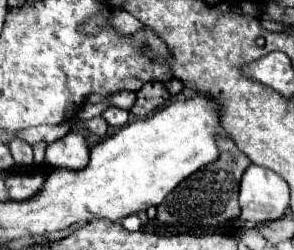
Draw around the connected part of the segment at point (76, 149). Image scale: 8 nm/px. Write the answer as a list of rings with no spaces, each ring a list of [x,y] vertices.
[[[71,130],[65,138],[47,146],[45,162],[53,168],[71,168],[81,170],[89,162],[89,144],[81,132]]]

